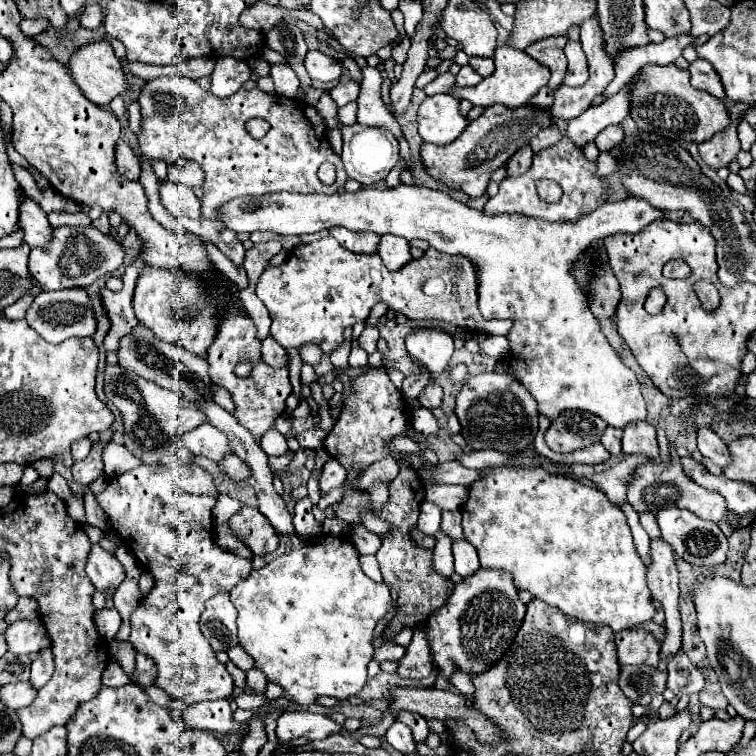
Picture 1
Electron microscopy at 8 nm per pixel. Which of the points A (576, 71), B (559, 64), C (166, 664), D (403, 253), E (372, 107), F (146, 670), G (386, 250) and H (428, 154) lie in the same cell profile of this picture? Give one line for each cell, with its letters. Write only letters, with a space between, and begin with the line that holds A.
A
B
C
D G
E
F
H

